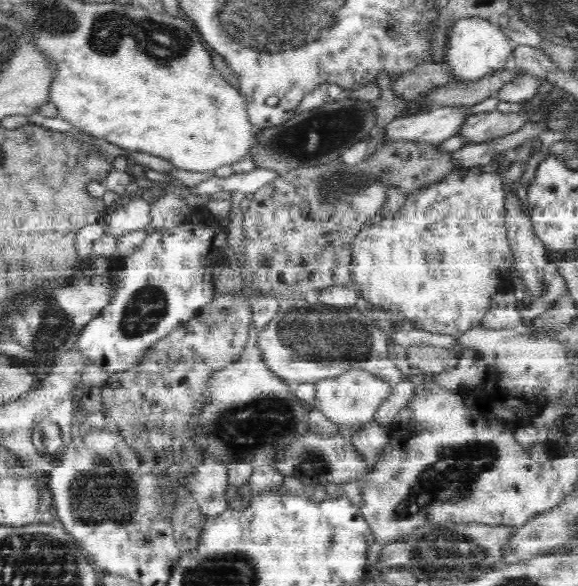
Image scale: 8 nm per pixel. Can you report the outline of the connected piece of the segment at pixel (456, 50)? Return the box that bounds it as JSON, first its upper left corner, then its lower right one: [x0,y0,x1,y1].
[445,18,515,81]

